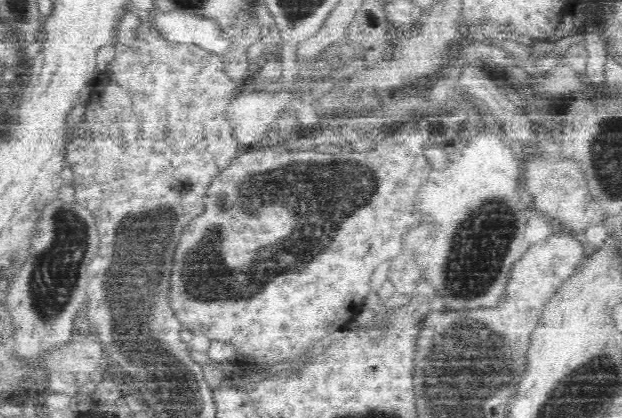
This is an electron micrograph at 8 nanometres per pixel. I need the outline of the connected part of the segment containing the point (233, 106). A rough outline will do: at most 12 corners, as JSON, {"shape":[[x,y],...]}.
{"shape":[[242,92],[228,106],[236,144],[261,145],[285,107],[272,92]]}

